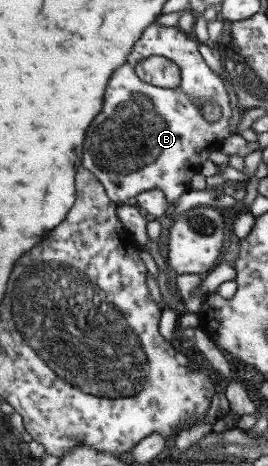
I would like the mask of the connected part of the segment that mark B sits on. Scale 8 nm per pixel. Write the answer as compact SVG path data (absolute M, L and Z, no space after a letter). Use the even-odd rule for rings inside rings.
M157 22L151 23L135 43L125 64L116 68L113 76L109 78L103 110L87 128L87 140L83 144L81 164L101 181L108 198L114 203L127 203L129 198L136 197L141 192L158 188L173 204L181 195L189 191L191 178L201 173L201 166L209 159L209 154L214 150L221 150L225 140L232 135L231 131L227 131L231 117L233 117L233 108L231 108L231 98L227 88L221 77L205 63L199 53L196 39L182 32L178 27L162 27ZM155 55L164 56L177 64L180 70L179 87L158 88L137 77L135 65L140 60ZM209 98L213 98L221 108L221 119L217 122L209 122L201 115L201 106Z

